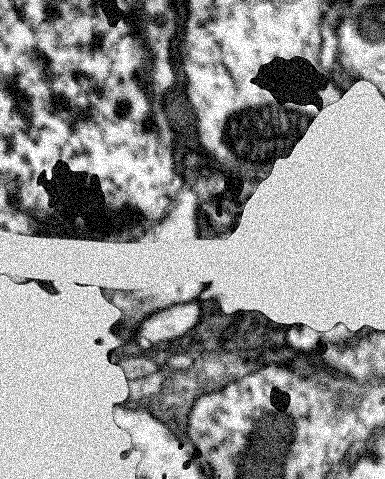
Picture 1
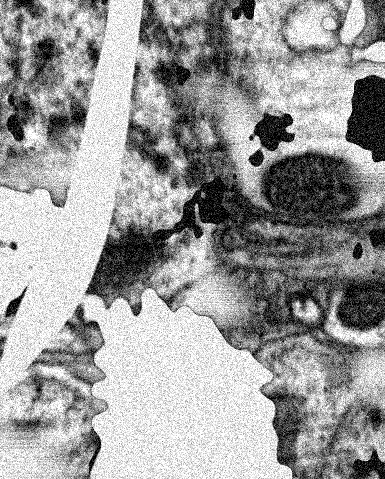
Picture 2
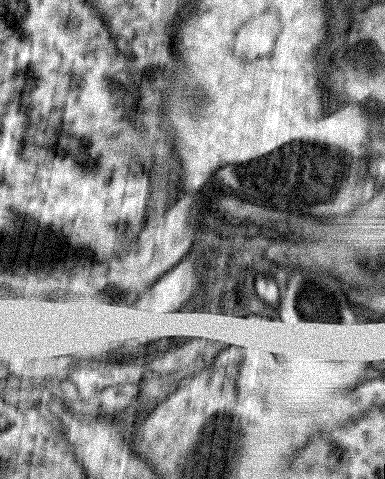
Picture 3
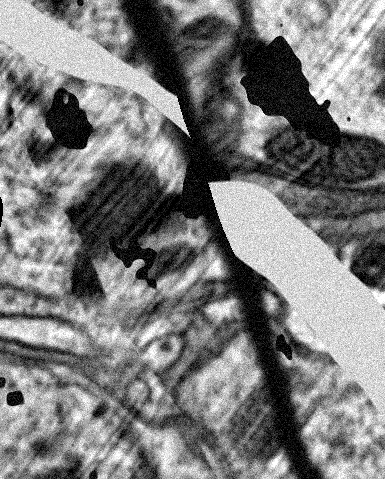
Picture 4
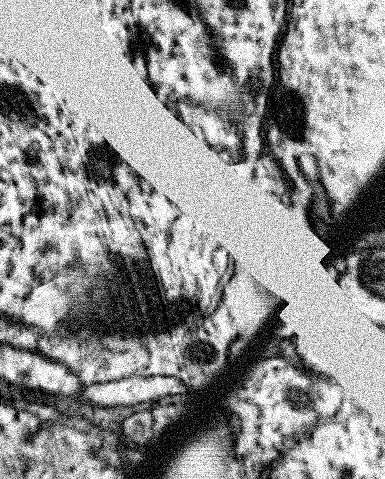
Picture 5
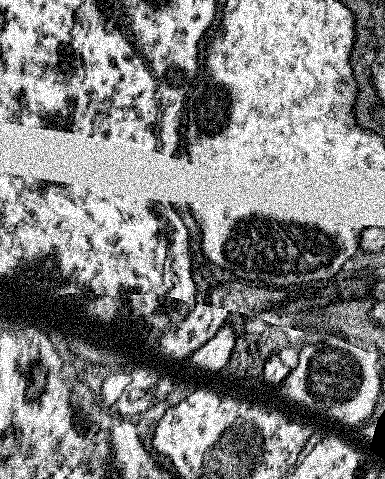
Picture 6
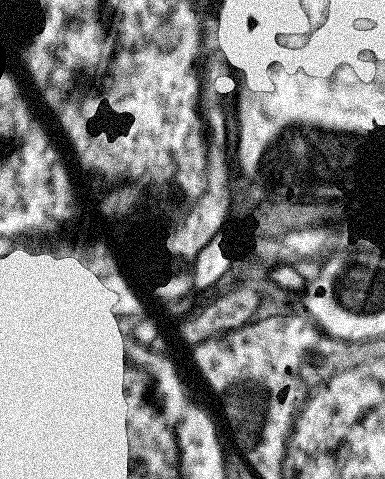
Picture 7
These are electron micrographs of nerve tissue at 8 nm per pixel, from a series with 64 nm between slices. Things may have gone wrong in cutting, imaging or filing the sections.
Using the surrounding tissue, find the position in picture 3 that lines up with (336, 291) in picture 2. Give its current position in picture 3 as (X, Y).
(294, 283)

